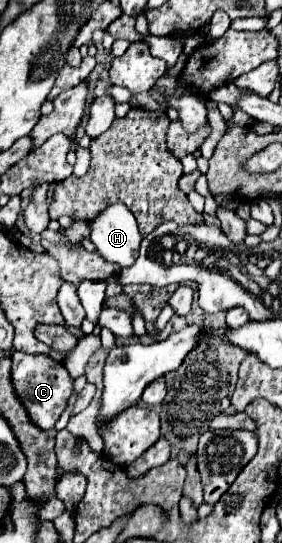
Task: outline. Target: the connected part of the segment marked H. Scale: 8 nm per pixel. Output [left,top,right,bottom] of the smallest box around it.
[90,204,142,268]

